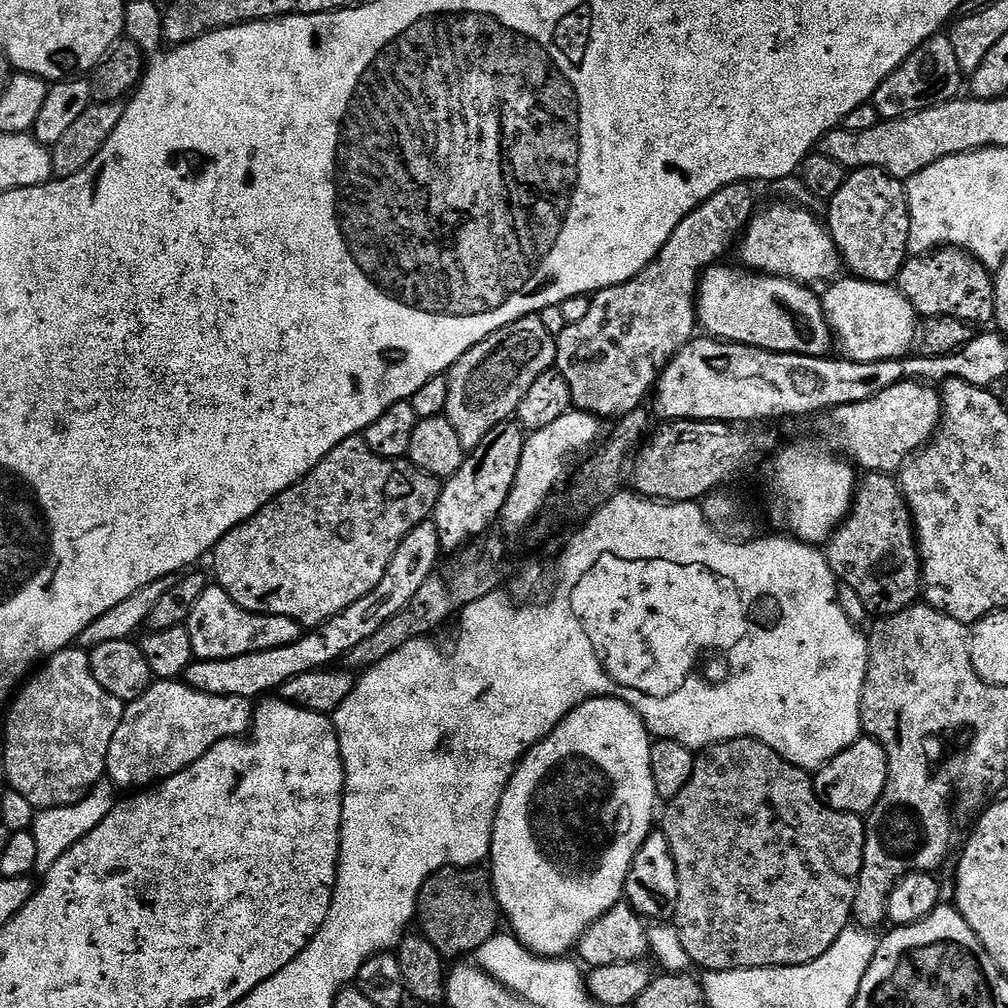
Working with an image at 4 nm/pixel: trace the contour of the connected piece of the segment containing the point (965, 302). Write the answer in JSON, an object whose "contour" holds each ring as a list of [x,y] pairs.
{"contour":[[[947,246],[929,252],[927,256],[912,256],[900,268],[900,293],[912,303],[921,317],[949,316],[973,326],[991,325],[994,320],[993,273],[979,260],[960,248]]]}

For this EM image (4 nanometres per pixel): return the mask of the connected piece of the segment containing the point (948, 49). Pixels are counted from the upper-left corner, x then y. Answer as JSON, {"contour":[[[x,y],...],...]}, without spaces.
{"contour":[[[937,34],[922,42],[922,46],[918,46],[918,50],[898,66],[898,70],[881,82],[870,102],[878,110],[881,120],[899,120],[901,116],[957,99],[961,95],[960,83],[963,80],[965,83],[966,76],[958,66],[951,35]]]}

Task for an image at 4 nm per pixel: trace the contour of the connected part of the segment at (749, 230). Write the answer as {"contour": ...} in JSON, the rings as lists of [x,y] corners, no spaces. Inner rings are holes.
{"contour":[[[768,204],[761,212],[759,209],[743,229],[739,244],[740,260],[745,264],[741,265],[745,269],[792,280],[801,286],[816,284],[819,280],[831,281],[842,268],[840,251],[821,217],[819,220],[814,213],[796,204]]]}

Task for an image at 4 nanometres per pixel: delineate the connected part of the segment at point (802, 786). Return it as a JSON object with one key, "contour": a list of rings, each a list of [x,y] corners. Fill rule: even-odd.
{"contour":[[[743,736],[737,740],[722,740],[719,744],[711,744],[709,748],[703,749],[703,751],[696,756],[694,774],[690,774],[690,782],[686,782],[686,786],[682,786],[682,790],[673,800],[667,801],[665,808],[668,809],[666,809],[665,812],[663,809],[662,812],[662,820],[664,816],[662,831],[666,842],[670,842],[670,854],[674,854],[674,862],[678,870],[678,906],[676,907],[674,917],[674,927],[680,939],[681,953],[683,953],[687,959],[689,956],[698,967],[704,968],[703,971],[705,973],[725,972],[726,970],[746,970],[747,968],[793,968],[794,966],[809,964],[818,958],[822,958],[822,954],[826,954],[826,950],[830,950],[830,946],[834,946],[834,942],[849,927],[850,921],[853,919],[852,907],[854,906],[856,887],[860,881],[860,871],[862,870],[862,862],[864,861],[864,820],[849,812],[836,812],[832,808],[827,808],[827,806],[816,797],[816,785],[813,777],[797,764],[791,764],[789,760],[782,759],[773,748],[766,746],[761,740],[752,740],[749,736]]]}

